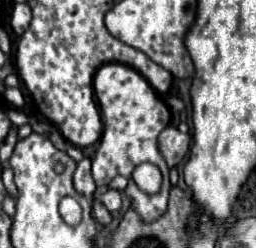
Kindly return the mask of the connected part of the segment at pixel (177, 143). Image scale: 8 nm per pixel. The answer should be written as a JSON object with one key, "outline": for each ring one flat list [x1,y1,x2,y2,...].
{"outline":[[169,126,159,134,159,150,163,154,163,158,167,160,169,168,177,166,189,152,191,148,191,136,179,132,177,128]]}

